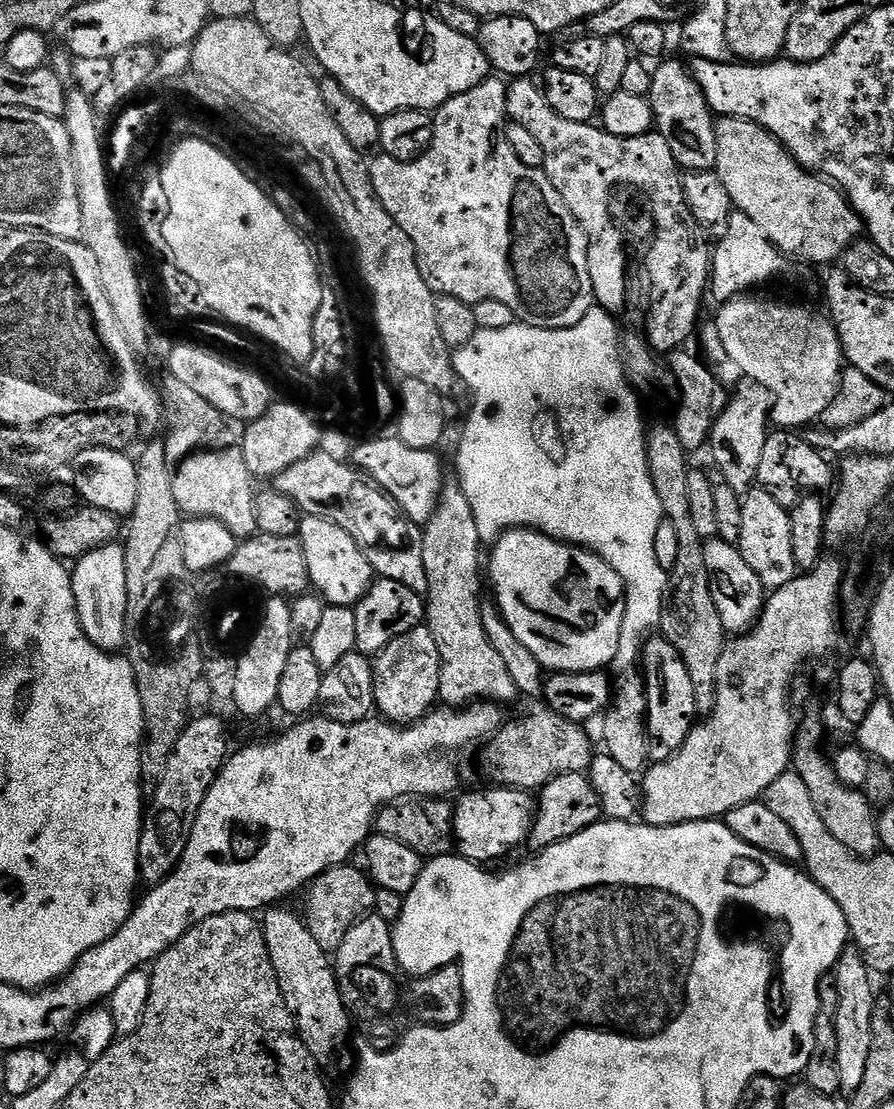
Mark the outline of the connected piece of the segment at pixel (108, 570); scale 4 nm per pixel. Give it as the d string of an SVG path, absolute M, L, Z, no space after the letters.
M113 542L102 548L90 550L85 556L75 561L70 575L80 629L86 634L86 638L90 638L90 642L94 642L94 646L98 646L102 651L109 654L119 653L126 644L124 627L128 613L126 562L123 547Z

